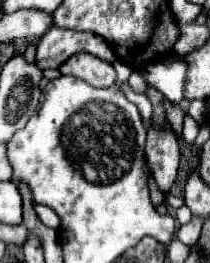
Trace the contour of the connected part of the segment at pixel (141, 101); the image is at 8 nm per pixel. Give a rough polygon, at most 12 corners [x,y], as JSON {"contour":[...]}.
{"contour":[[128,82],[121,89],[128,101],[138,107],[142,121],[150,123],[152,105],[130,89]]}

